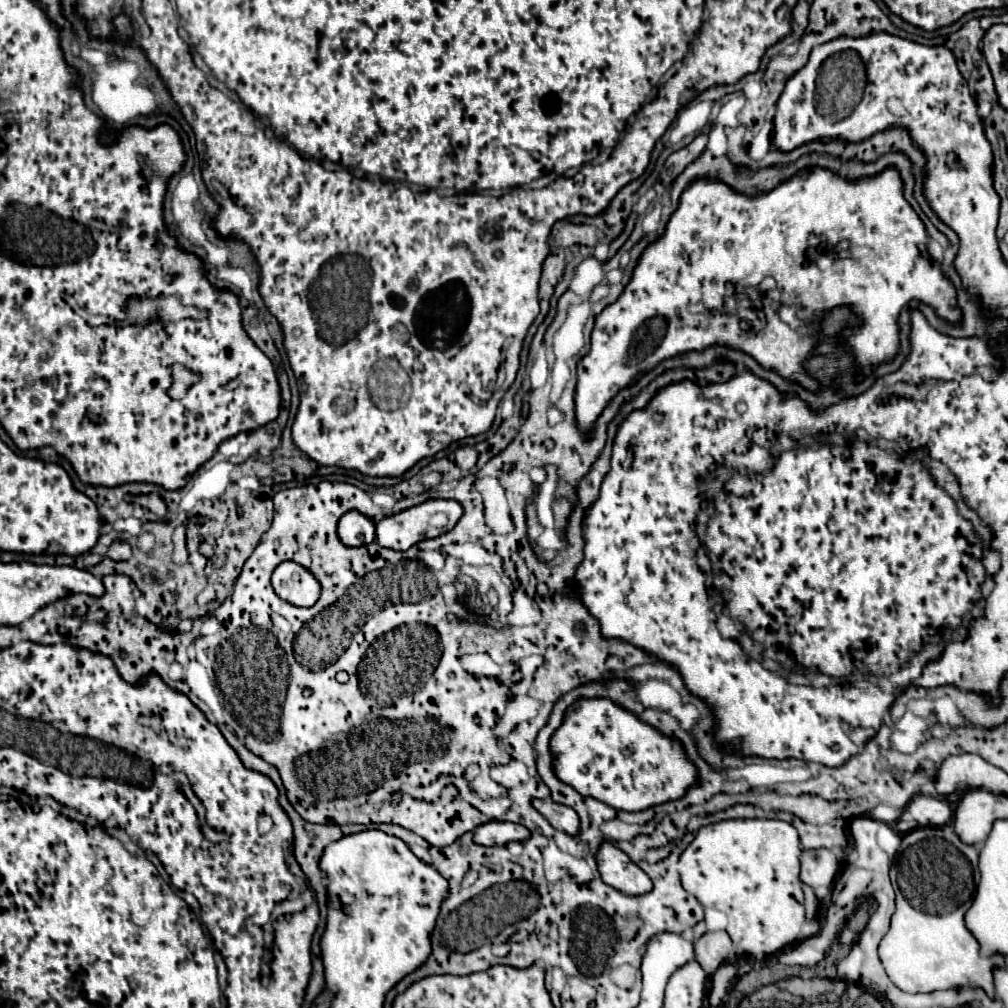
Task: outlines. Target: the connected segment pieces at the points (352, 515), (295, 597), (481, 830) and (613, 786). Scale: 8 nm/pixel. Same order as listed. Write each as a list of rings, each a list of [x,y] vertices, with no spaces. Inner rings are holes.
[[[358,510],[346,512],[338,522],[338,538],[346,546],[364,546],[374,540],[374,522],[372,518],[360,514]]]
[[[286,560],[272,574],[274,592],[294,604],[294,606],[312,606],[320,598],[320,582],[304,566]]]
[[[488,822],[474,830],[474,842],[480,846],[506,846],[508,842],[524,842],[530,830],[514,822]]]
[[[582,698],[582,700],[578,700],[578,706],[568,714],[568,724],[562,724],[560,730],[556,730],[556,734],[552,736],[550,750],[552,750],[552,754],[554,754],[554,758],[552,758],[552,768],[556,770],[556,778],[560,778],[562,782],[566,782],[568,786],[572,786],[576,792],[580,792],[580,794],[584,794],[584,796],[596,798],[596,800],[612,806],[612,808],[626,810],[626,812],[640,812],[640,810],[646,810],[646,808],[652,808],[652,806],[658,806],[658,804],[664,804],[664,802],[670,802],[670,800],[680,800],[680,798],[684,798],[684,794],[688,792],[688,786],[696,786],[696,782],[698,782],[698,778],[696,778],[696,766],[694,766],[694,762],[688,760],[688,756],[686,756],[684,746],[682,746],[680,740],[664,736],[658,728],[646,724],[646,722],[640,720],[634,712],[622,708],[620,704],[612,702],[610,698]]]

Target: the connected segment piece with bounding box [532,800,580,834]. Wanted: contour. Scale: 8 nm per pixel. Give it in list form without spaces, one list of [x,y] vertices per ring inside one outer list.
[[[532,800],[532,806],[556,828],[568,834],[578,834],[578,814],[564,804],[556,804],[552,800]]]

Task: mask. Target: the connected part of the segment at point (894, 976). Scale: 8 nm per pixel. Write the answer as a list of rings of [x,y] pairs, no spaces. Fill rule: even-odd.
[[[948,824],[940,828],[916,828],[902,838],[900,846],[902,848],[898,850],[894,860],[896,865],[893,865],[889,872],[895,890],[896,909],[892,914],[890,930],[880,942],[880,960],[884,964],[886,974],[904,992],[934,992],[974,984],[986,990],[990,998],[994,998],[992,968],[1006,966],[1006,958],[1002,954],[982,956],[980,942],[964,926],[964,914],[970,908],[970,900],[974,898],[976,892],[974,870],[966,856],[978,856],[978,850],[974,846],[962,844],[960,838],[952,832],[952,826]]]

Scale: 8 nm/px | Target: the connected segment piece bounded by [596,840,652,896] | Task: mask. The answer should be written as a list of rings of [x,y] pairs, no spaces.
[[[608,840],[598,846],[596,862],[600,876],[608,886],[630,896],[646,894],[652,890],[650,878],[628,858],[628,854],[624,854]]]

